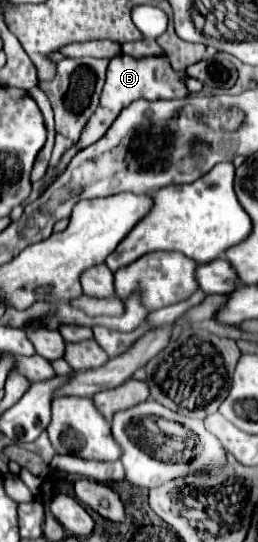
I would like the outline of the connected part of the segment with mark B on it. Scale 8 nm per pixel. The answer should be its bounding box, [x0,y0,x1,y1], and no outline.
[43,54,189,190]

